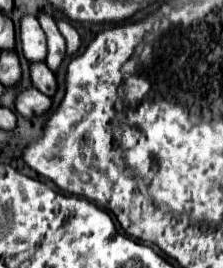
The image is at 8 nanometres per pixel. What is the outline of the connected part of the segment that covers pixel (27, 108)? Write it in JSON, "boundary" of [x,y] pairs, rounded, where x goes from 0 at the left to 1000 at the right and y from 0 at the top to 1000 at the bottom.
{"boundary":[[[152,325],[99,340],[72,369],[72,407],[117,444],[143,444],[161,429],[197,429],[224,399],[233,399],[233,369]]]}

